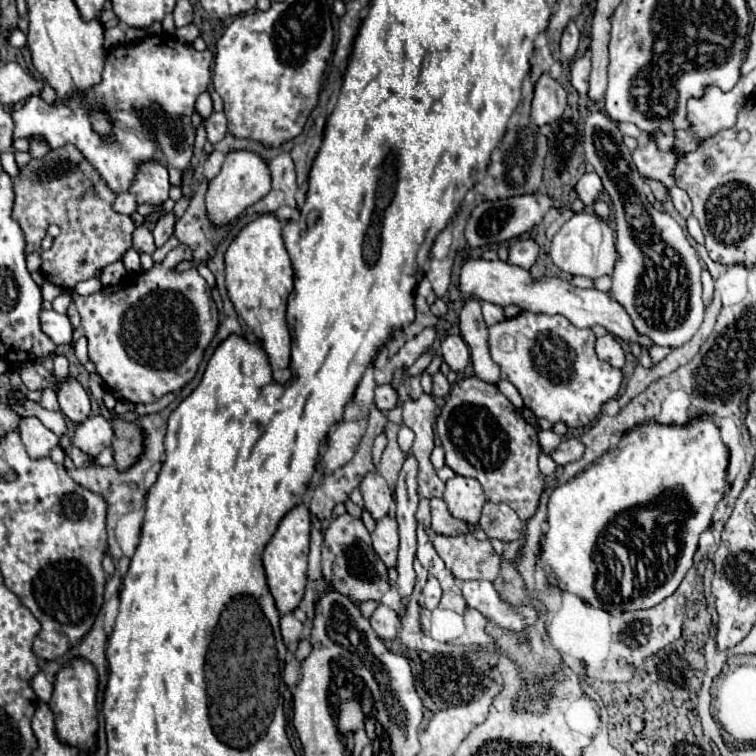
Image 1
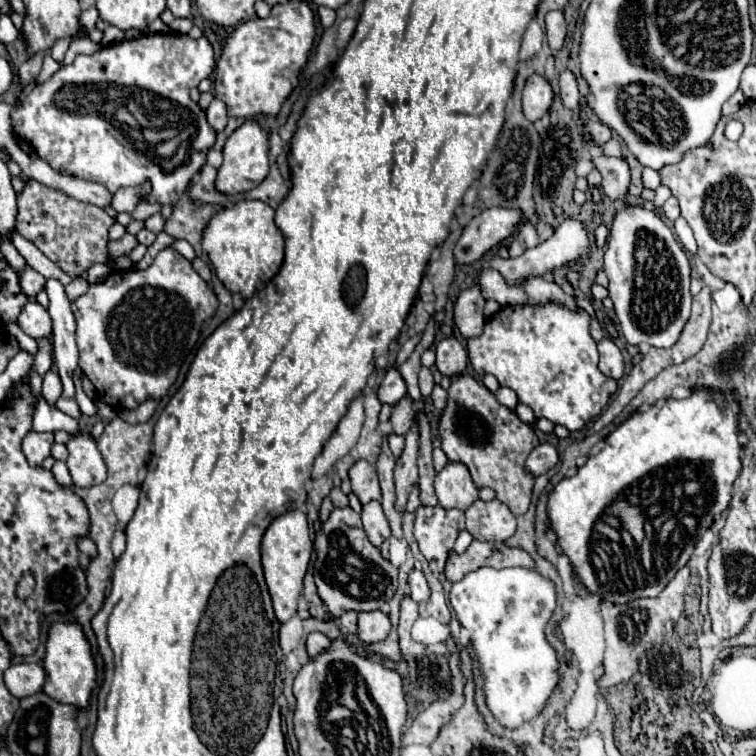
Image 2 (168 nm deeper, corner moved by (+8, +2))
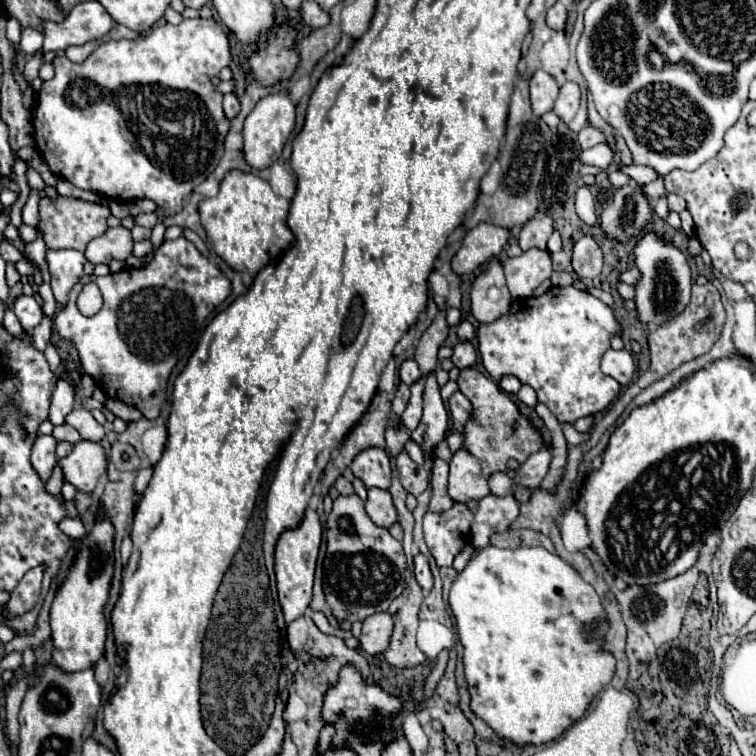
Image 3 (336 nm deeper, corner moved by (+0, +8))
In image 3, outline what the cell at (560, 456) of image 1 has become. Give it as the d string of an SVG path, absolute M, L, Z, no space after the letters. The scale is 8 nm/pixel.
M548 446L540 448L538 452L534 452L534 456L530 456L518 470L516 474L516 482L520 486L528 486L528 488L538 488L544 480L544 476L548 474L552 462L552 450Z

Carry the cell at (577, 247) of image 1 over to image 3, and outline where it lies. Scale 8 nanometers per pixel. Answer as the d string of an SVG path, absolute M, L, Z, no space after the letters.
M530 248L520 256L504 262L506 284L512 298L530 298L532 290L540 286L552 274L552 260L548 250Z

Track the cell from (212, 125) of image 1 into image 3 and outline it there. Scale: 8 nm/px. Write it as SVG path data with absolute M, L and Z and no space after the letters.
M224 94L224 114L228 120L232 120L240 112L240 102L236 94Z

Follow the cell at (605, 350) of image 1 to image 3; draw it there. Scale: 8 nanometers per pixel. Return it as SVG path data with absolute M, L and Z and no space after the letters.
M608 350L602 358L602 372L618 380L622 386L630 384L634 376L634 360L628 350Z

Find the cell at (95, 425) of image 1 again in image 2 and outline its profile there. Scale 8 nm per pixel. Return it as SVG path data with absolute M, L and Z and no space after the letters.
M74 434L66 448L70 452L66 466L76 486L90 488L106 480L106 464L90 434Z

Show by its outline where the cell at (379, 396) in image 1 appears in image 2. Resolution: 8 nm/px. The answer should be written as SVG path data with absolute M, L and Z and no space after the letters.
M390 368L380 384L378 398L382 404L396 404L404 396L406 396L406 382L396 368Z

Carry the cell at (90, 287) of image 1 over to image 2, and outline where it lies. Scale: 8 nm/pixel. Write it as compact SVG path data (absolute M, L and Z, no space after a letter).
M10 230L8 232L8 238L12 242L12 246L24 256L26 264L30 264L34 270L38 270L44 278L62 278L62 282L68 282L70 278L58 268L57 264L54 264L49 260L30 240L22 238L16 230Z

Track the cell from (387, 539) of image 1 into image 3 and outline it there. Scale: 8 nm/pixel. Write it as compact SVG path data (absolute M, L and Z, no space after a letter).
M380 488L368 490L366 512L370 520L382 528L390 528L392 524L396 524L396 508L392 504L392 496L388 490L380 490Z

